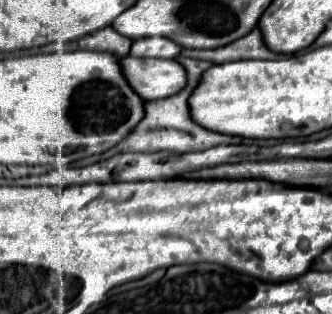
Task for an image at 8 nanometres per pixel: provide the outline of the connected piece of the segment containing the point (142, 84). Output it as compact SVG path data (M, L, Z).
M123 57L121 59L125 77L141 93L145 101L165 99L179 93L187 85L187 73L183 65L173 59L165 61L141 61L137 57Z

